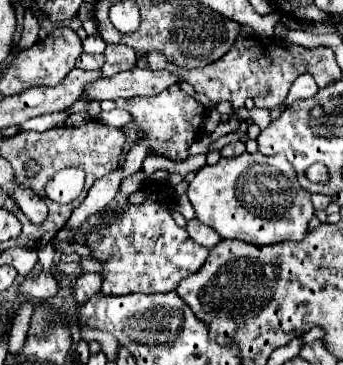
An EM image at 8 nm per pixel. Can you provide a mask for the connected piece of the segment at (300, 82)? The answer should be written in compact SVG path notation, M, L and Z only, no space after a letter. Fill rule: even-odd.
M301 74L301 76L297 76L297 80L293 82L287 98L285 98L279 106L275 106L275 108L271 110L272 120L278 119L283 110L285 110L287 106L291 106L295 100L299 100L299 98L311 98L317 90L319 90L319 88L317 88L317 84L315 84L315 80L313 80L311 74Z

